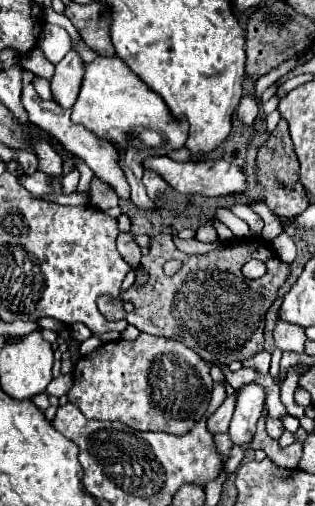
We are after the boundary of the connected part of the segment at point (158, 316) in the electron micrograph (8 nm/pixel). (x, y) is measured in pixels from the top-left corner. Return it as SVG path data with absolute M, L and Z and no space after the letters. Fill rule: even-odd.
M155 235L151 237L149 255L143 255L141 259L141 265L151 275L147 287L137 291L131 287L127 293L121 293L117 301L111 297L99 297L99 311L109 321L127 319L143 333L177 339L191 347L207 363L217 365L243 361L263 351L265 313L291 273L291 265L283 263L269 247L271 245L267 241L251 237L225 243L221 249L205 255L183 255L173 243L173 235ZM253 257L267 263L267 275L261 279L247 279L241 273L243 263ZM169 259L183 261L183 269L175 277L167 277L163 273L163 263ZM123 301L133 303L131 313L123 311Z

